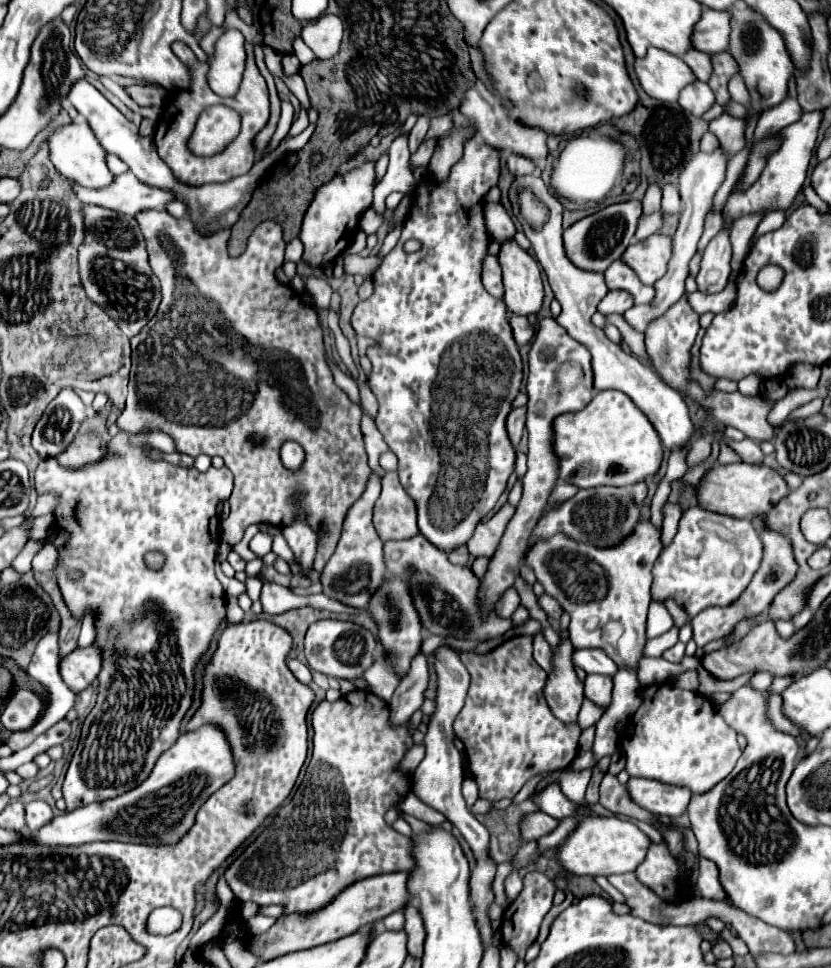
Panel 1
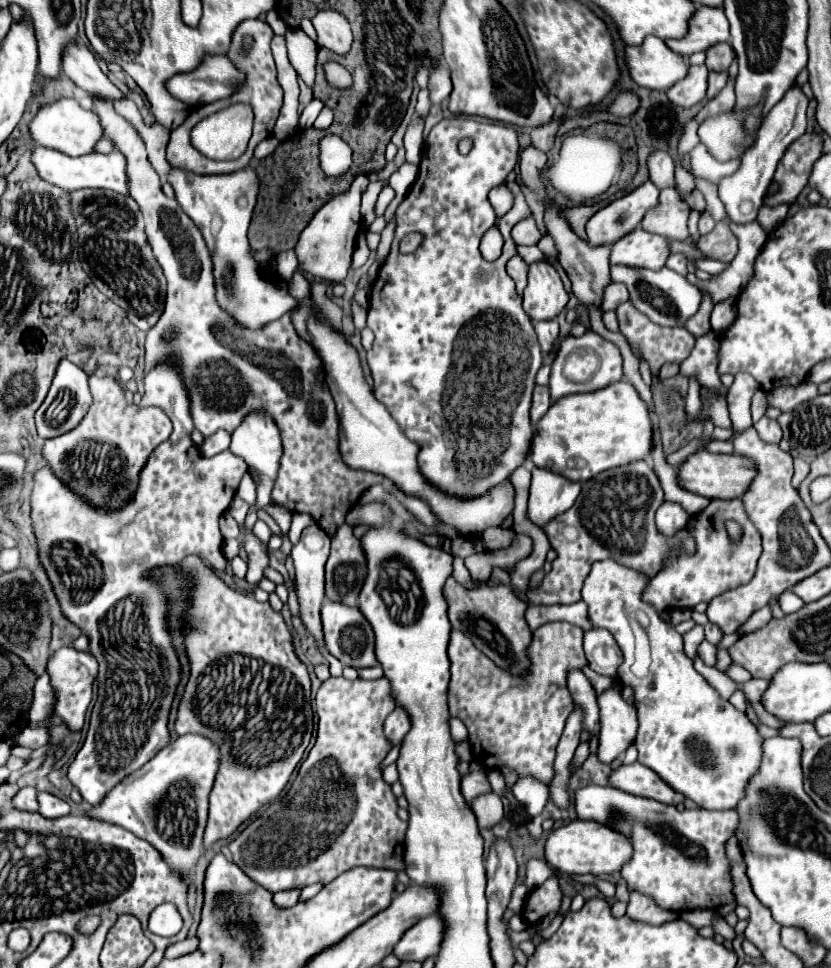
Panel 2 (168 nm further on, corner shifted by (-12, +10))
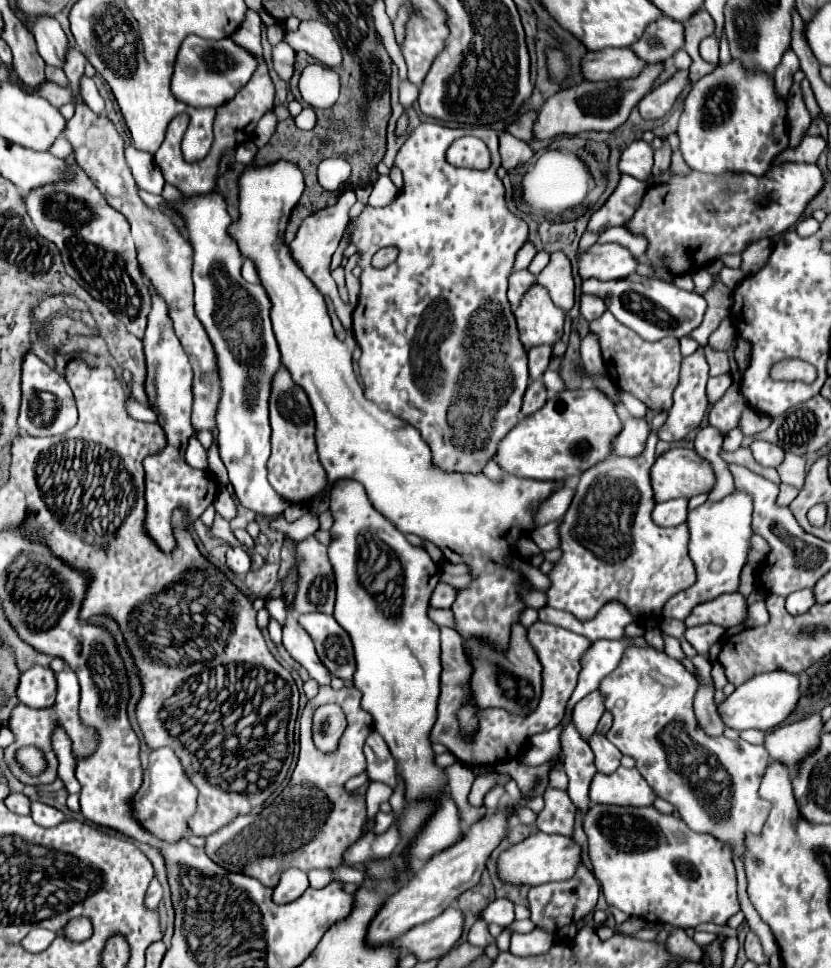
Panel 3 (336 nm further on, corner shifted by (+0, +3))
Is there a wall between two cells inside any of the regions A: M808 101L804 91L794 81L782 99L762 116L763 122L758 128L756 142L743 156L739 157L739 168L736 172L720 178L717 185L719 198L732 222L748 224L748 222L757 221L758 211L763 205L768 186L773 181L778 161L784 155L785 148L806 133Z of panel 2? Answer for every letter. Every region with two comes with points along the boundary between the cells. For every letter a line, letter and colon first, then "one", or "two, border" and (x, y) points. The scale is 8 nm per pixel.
A: one

